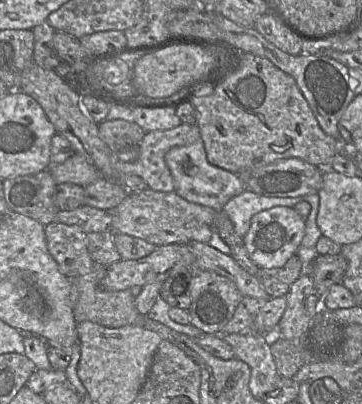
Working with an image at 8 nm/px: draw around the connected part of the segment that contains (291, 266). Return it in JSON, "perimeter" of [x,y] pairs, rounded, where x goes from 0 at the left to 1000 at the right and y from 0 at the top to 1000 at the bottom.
{"perimeter":[[[812,629],[776,661],[715,663],[707,681],[729,718],[746,735],[787,733],[804,705],[837,676],[837,653],[829,639]]]}

